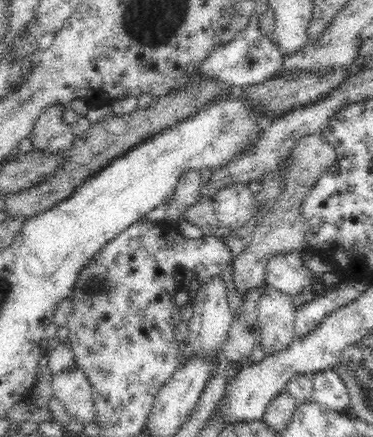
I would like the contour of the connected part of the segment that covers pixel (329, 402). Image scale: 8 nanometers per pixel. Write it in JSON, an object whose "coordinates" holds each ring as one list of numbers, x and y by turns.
{"coordinates":[[334,369,319,371,313,376,313,392,311,402,317,403,328,410,347,413,349,392,345,382,337,376]]}

